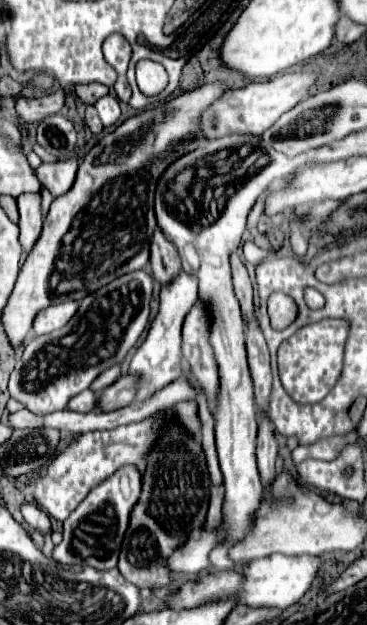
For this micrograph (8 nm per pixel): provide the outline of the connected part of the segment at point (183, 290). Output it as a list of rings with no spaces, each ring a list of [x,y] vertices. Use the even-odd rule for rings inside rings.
[[[180,272],[166,288],[160,292],[160,310],[158,316],[152,320],[146,340],[138,346],[132,362],[130,372],[140,374],[140,388],[136,400],[146,400],[146,396],[152,396],[172,380],[182,376],[182,362],[180,362],[180,330],[186,314],[194,306],[194,300],[198,296],[198,284],[186,276],[186,272]]]

